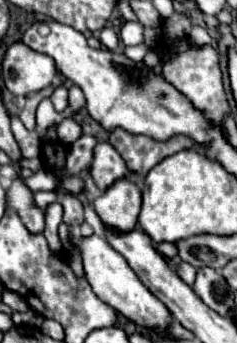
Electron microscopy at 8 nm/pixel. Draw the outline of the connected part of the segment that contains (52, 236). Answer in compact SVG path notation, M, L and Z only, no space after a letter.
M53 203L47 207L45 211L45 231L43 231L43 237L47 239L49 247L51 247L51 253L53 255L59 255L63 245L61 245L61 239L59 239L59 225L61 225L61 217L63 217L63 209L59 203Z

